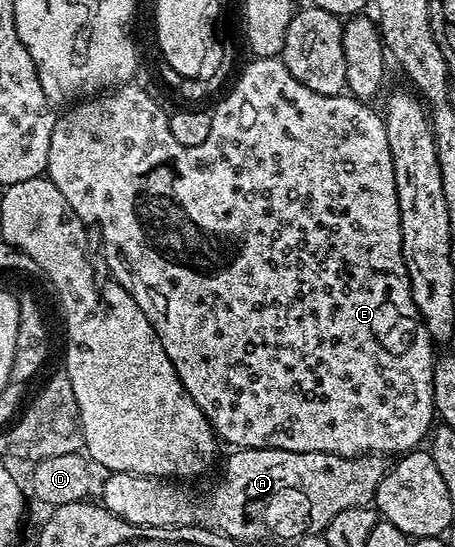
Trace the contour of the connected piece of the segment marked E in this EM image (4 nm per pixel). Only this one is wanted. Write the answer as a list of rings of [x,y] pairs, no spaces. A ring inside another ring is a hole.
[[[280,56],[253,57],[250,65],[241,73],[241,82],[222,99],[217,105],[217,110],[212,110],[211,131],[207,139],[195,147],[183,147],[171,135],[169,126],[169,113],[161,110],[161,105],[145,89],[140,89],[137,83],[126,83],[104,95],[94,96],[92,99],[82,100],[72,107],[66,108],[65,113],[56,118],[51,131],[51,151],[49,152],[48,180],[63,191],[63,199],[71,203],[71,207],[81,220],[95,224],[101,228],[101,241],[105,244],[105,265],[110,269],[112,280],[120,283],[125,290],[139,303],[139,311],[147,315],[151,327],[155,327],[155,335],[163,343],[163,351],[167,351],[167,359],[175,367],[183,387],[199,403],[199,411],[207,415],[214,434],[229,447],[238,449],[282,449],[283,451],[299,451],[300,453],[330,453],[331,455],[343,455],[344,457],[358,457],[364,453],[380,453],[382,455],[404,455],[420,446],[428,438],[431,426],[435,421],[433,407],[433,362],[435,360],[435,342],[430,337],[419,311],[415,307],[415,299],[411,295],[407,267],[403,259],[403,243],[401,242],[401,228],[399,227],[399,199],[395,191],[395,167],[391,163],[391,147],[387,143],[387,131],[385,130],[385,118],[380,112],[372,109],[372,104],[364,100],[357,100],[352,95],[319,95],[319,91],[311,91],[311,87],[303,87],[291,71],[282,63]]]

